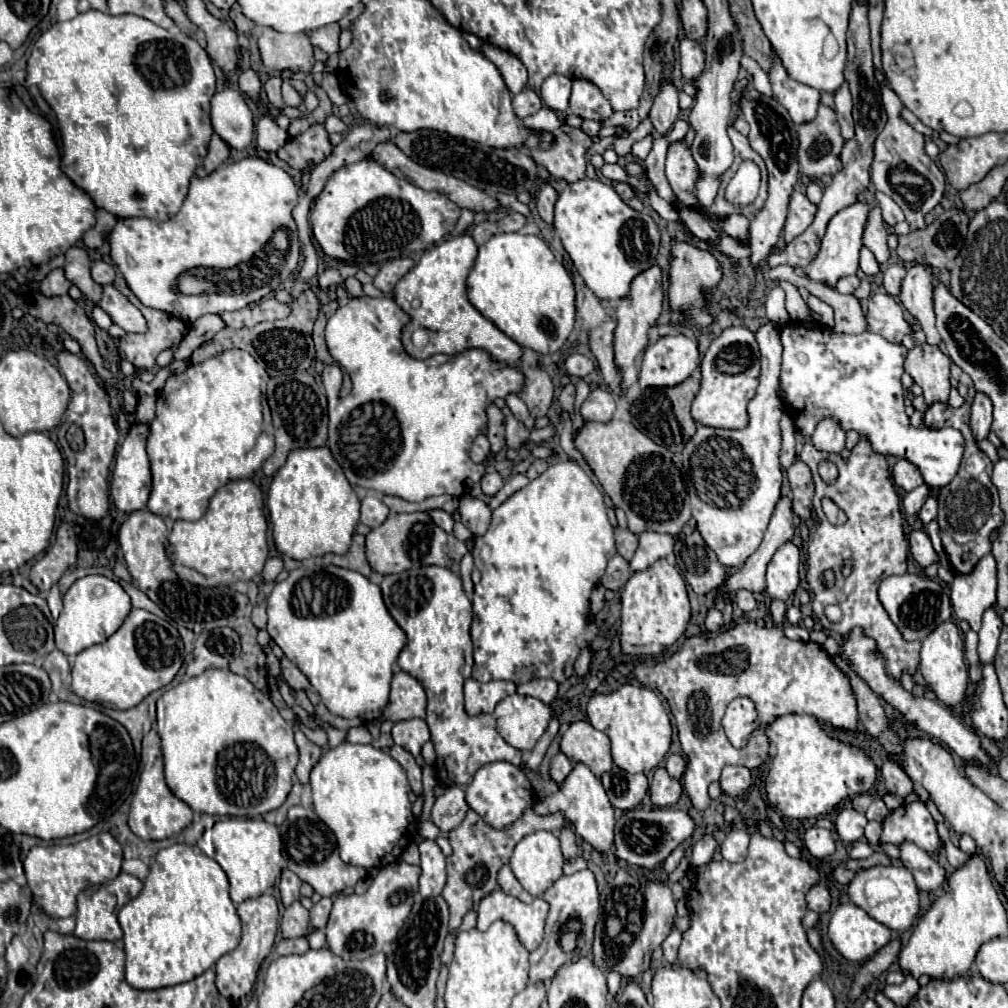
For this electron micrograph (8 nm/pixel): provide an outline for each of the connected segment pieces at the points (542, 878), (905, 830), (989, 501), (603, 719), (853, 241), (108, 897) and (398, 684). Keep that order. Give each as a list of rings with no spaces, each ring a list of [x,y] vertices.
[[[537,831],[523,837],[509,865],[523,889],[533,897],[541,897],[563,875],[563,855],[557,835],[551,831]]]
[[[921,801],[903,803],[883,821],[883,833],[879,843],[901,845],[907,841],[915,843],[927,853],[937,853],[941,847],[941,839],[935,829],[935,819]]]
[[[989,463],[987,469],[977,479],[973,479],[967,475],[965,469],[961,469],[957,473],[957,481],[953,481],[953,485],[937,493],[937,499],[939,499],[937,521],[941,525],[941,539],[949,555],[949,561],[957,573],[971,573],[973,567],[979,563],[979,559],[991,553],[989,533],[991,529],[1003,523],[1003,511],[999,507],[997,489],[995,487],[991,489],[991,471],[993,471],[993,463]]]
[[[623,685],[609,695],[593,695],[587,703],[589,723],[611,739],[611,753],[617,767],[629,773],[653,771],[671,747],[673,727],[659,695],[645,685]]]
[[[861,199],[845,209],[841,209],[827,225],[827,233],[821,241],[821,249],[819,249],[819,255],[817,259],[813,259],[809,263],[809,267],[805,267],[805,273],[813,279],[813,281],[819,281],[819,283],[827,283],[831,287],[835,287],[835,283],[841,279],[841,277],[847,277],[847,275],[855,275],[857,269],[859,269],[859,251],[863,247],[863,231],[865,231],[865,223],[867,223],[867,215],[869,211],[875,207],[875,201],[867,201],[867,199]]]
[[[119,873],[117,879],[111,879],[107,883],[101,883],[101,885],[91,885],[87,887],[85,891],[79,893],[77,897],[77,927],[75,927],[75,935],[85,939],[85,941],[119,941],[123,937],[123,931],[119,927],[119,921],[117,921],[117,913],[119,909],[129,903],[131,899],[135,899],[139,893],[141,893],[141,887],[143,887],[143,881],[129,875],[129,873]]]
[[[399,671],[393,675],[391,681],[391,695],[389,703],[383,709],[381,717],[375,719],[375,725],[381,725],[383,721],[405,721],[405,719],[415,719],[415,717],[425,717],[425,691],[417,679],[411,675]]]

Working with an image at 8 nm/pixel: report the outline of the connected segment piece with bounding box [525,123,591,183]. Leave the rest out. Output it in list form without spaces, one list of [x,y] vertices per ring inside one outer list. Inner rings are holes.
[[[565,123],[553,133],[557,135],[557,143],[551,145],[551,149],[545,149],[545,151],[539,149],[537,145],[539,139],[529,137],[525,143],[527,153],[539,165],[543,165],[555,179],[561,179],[565,183],[575,183],[577,179],[585,179],[587,159],[583,155],[591,145],[591,137],[585,135],[581,129],[569,127]]]

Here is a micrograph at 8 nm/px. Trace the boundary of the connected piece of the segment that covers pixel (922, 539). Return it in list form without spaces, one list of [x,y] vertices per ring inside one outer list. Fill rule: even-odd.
[[[913,531],[909,535],[909,545],[911,545],[911,555],[913,559],[921,565],[921,567],[929,567],[929,565],[939,565],[939,555],[935,553],[931,539],[927,537],[925,531]]]

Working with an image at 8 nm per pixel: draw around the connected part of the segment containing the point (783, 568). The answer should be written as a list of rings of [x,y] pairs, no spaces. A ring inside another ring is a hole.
[[[785,543],[771,559],[767,567],[765,595],[771,601],[787,601],[799,587],[799,549],[793,543]]]

